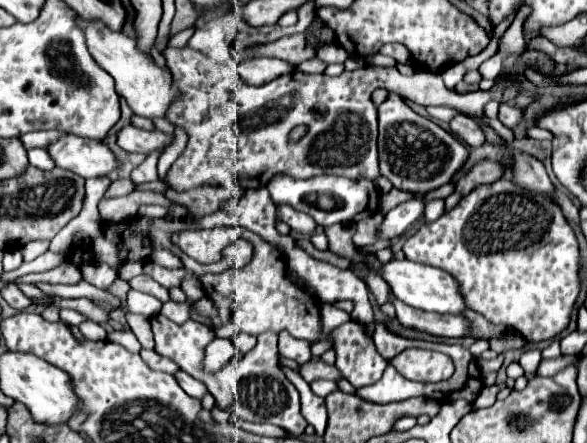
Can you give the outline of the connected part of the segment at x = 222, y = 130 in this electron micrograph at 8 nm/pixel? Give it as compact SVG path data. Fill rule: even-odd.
M190 47L164 51L166 63L174 75L174 85L182 89L182 101L170 105L166 121L180 127L188 135L186 149L174 161L168 171L166 183L174 191L188 191L200 185L222 185L226 171L236 175L242 189L264 187L274 175L286 173L298 179L316 175L344 175L350 179L366 177L376 179L378 149L376 121L364 121L364 113L376 113L372 103L372 91L384 87L424 107L446 105L464 115L480 117L484 105L494 99L498 103L516 97L512 79L502 79L496 89L490 91L466 91L458 93L448 89L440 73L414 73L402 75L396 67L362 67L356 71L344 71L338 77L288 73L278 79L252 87L246 85L234 69L212 63L204 53ZM292 95L292 109L278 107L278 101ZM296 125L308 125L310 131L302 143L290 143L288 133Z

